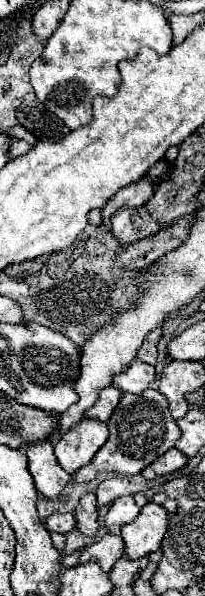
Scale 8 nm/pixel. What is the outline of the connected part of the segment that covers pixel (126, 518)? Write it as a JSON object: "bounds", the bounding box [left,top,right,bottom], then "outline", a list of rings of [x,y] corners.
{"bounds":[105,495,141,527],"outline":[[[131,495],[127,497],[117,497],[111,507],[109,507],[109,513],[105,515],[105,525],[111,527],[111,525],[127,525],[131,523],[137,515],[139,515],[141,507],[135,505],[135,499]]]}

